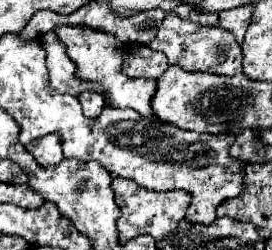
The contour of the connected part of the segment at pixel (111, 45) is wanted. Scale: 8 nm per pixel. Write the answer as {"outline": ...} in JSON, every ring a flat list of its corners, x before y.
{"outline":[[57,25,53,31,55,31,55,35,65,35,67,55,71,57,71,61,75,61,79,79,101,83,103,89,107,91,107,95,109,95,113,107,131,107,131,109,139,111,141,115,155,117,155,115,151,115,151,95,155,93,155,81,153,81,153,79,127,79,127,77,121,73,121,41,119,41,113,33,95,31,95,29,85,27,85,25]]}

